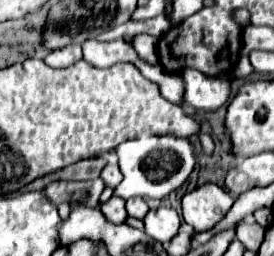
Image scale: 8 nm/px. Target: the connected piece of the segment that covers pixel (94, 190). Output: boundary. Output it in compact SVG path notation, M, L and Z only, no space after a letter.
M102 179L52 181L44 187L44 193L48 195L48 199L58 207L60 219L68 217L68 207L72 207L72 203L84 203L84 207L98 207L102 191L104 191Z

